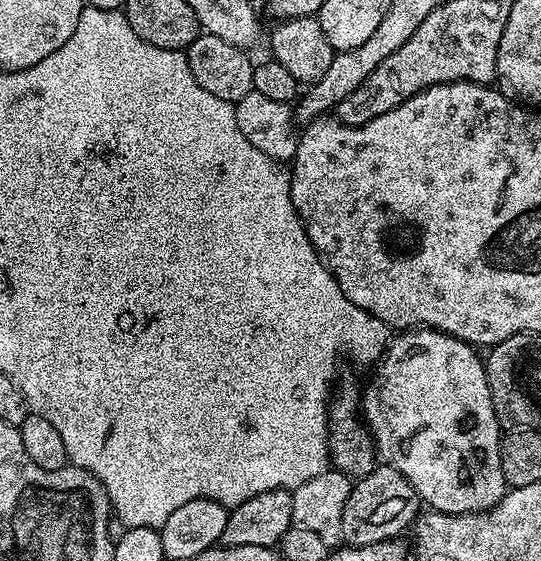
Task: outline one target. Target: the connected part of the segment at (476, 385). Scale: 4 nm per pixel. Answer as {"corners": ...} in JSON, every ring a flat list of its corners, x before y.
{"corners":[[417,327,407,331,400,331,391,338,390,344,383,354,382,360,375,366,376,374,372,377,372,382,362,389,362,420,369,433,372,434,372,441,376,444,377,458,383,464,394,467,414,487,414,491,419,495,421,502,429,510,437,513,475,513,486,509,493,509,506,492,502,467,500,466,500,443,502,440,502,422,494,411,494,403,490,399,490,387,486,379,484,361,475,348,467,345,462,339,446,335,437,329,425,329]]}

